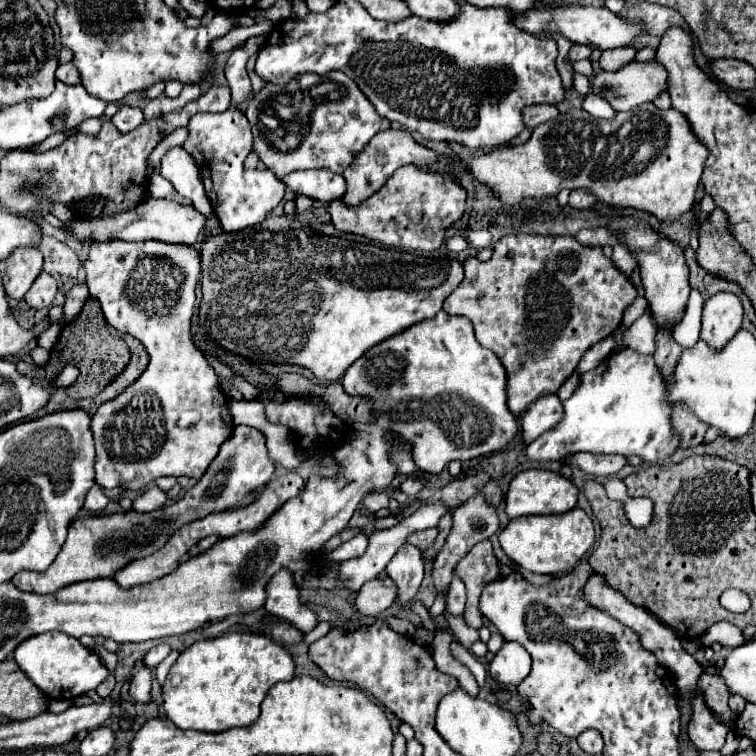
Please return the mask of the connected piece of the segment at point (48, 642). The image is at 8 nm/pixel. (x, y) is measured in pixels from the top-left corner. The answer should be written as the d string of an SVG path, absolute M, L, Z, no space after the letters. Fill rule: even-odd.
M45 632L41 636L25 640L25 644L17 646L15 660L19 668L29 676L29 680L55 700L73 700L87 690L95 690L109 676L109 670L101 664L99 656L93 650L87 650L79 644L77 638L65 636L63 632Z

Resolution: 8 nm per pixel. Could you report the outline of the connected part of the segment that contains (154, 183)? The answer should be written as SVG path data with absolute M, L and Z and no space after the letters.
M153 174L149 178L149 192L155 196L155 198L171 198L175 196L175 190L167 184L167 180L159 174Z

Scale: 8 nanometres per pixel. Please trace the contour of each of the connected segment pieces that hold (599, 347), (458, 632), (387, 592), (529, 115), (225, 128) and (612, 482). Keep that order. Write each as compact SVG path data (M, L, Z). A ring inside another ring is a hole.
M609 336L609 338L605 338L605 340L601 340L599 344L595 344L593 348L589 348L589 352L585 352L585 356L581 358L581 362L579 362L579 366L577 366L577 372L579 372L579 374L585 374L585 372L597 368L597 366L611 354L613 344L615 344L615 342L613 342L613 338Z
M445 611L443 615L449 620L449 628L451 628L451 632L457 636L457 640L459 640L465 648L471 648L471 644L479 638L479 636L477 636L477 630L469 628L469 626L463 622L462 616L454 616L447 611Z
M391 578L371 580L369 584L363 584L359 588L355 598L355 608L361 616L377 616L393 604L395 594L397 594L397 588Z
M533 104L529 108L525 108L523 112L523 120L527 128L535 128L537 124L543 124L551 118L555 118L559 114L559 110L555 106L547 106L547 104Z
M229 108L221 113L199 113L190 119L187 130L189 138L183 146L199 166L205 192L221 228L235 232L263 222L283 200L285 184L269 170L243 168L243 160L251 152L251 128L245 114L239 108Z
M609 478L609 480L603 484L603 488L605 488L605 492L607 492L607 496L609 496L611 500L625 502L625 498L627 498L627 486L625 486L623 480L619 480L619 478Z

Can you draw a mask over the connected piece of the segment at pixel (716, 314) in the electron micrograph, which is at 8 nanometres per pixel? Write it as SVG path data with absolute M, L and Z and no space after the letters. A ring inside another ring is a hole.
M719 292L703 306L699 338L713 350L723 350L729 340L739 332L743 318L741 302L735 294Z

